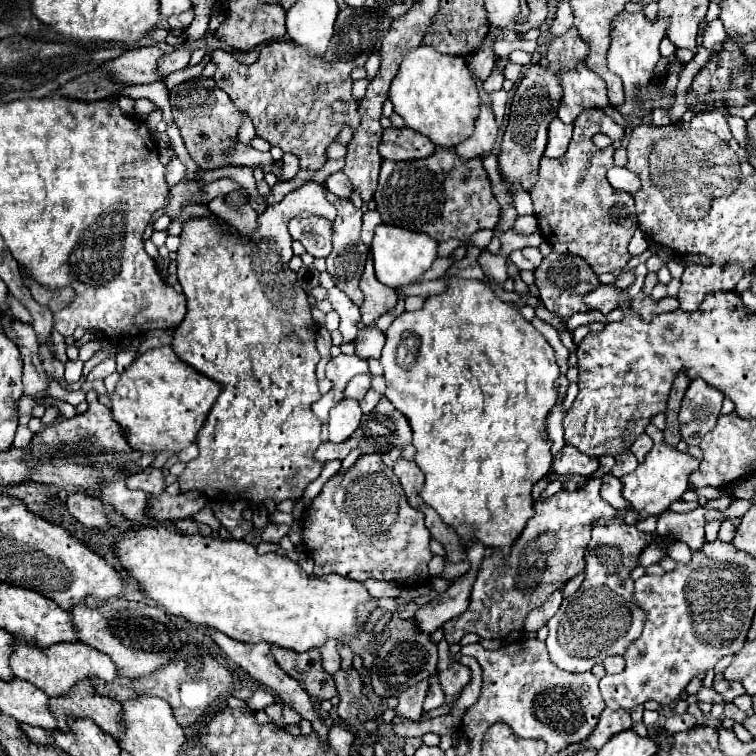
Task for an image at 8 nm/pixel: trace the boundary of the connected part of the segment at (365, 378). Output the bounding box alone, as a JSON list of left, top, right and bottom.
[344,373,370,401]

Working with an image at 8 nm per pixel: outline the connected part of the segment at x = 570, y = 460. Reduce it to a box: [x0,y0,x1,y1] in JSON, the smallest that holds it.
[552,445,598,477]

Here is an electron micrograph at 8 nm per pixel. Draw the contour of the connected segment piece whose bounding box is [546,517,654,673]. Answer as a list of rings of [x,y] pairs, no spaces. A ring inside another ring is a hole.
[[[604,519],[594,523],[592,539],[586,547],[586,579],[582,581],[582,587],[576,591],[574,597],[564,599],[564,605],[556,611],[556,615],[548,621],[548,639],[546,647],[550,653],[550,659],[556,667],[572,673],[590,671],[596,663],[602,663],[608,655],[622,655],[630,641],[638,639],[644,625],[644,615],[634,603],[634,583],[630,581],[630,571],[636,567],[636,561],[642,553],[642,549],[652,543],[652,533],[642,533],[632,525],[626,525],[622,519]]]

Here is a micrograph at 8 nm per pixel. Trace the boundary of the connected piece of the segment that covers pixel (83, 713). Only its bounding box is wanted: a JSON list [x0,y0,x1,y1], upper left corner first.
[50,681,124,739]

